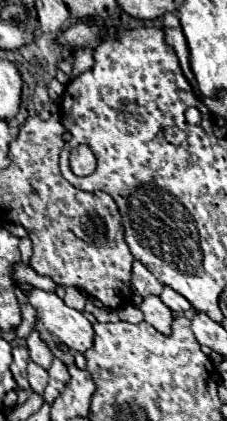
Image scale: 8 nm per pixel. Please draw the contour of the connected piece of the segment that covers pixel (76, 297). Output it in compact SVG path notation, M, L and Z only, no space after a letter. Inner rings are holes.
M66 287L66 297L64 297L64 303L72 309L78 309L78 311L84 311L84 303L86 303L88 295L76 287Z

